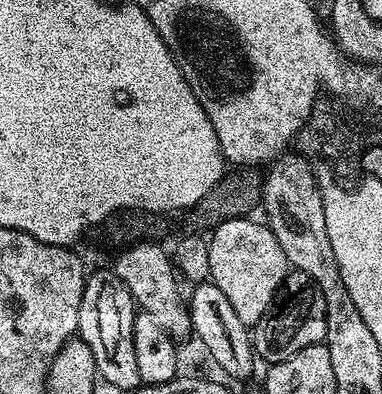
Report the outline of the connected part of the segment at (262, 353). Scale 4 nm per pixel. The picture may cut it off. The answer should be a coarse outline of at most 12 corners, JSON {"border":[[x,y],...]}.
{"border":[[290,271],[252,325],[258,361],[324,341],[327,310],[311,274]]}

